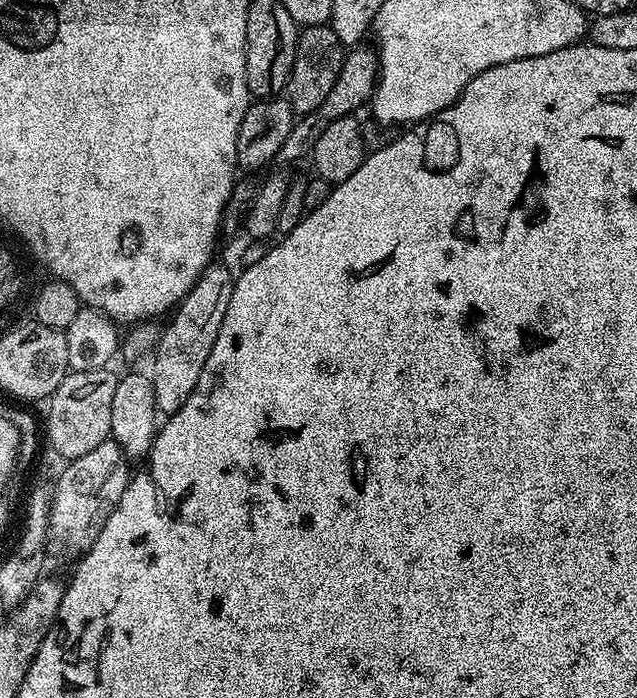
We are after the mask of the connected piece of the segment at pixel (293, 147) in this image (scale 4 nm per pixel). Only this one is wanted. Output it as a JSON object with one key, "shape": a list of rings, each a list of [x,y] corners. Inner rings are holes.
{"shape":[[[356,46],[351,49],[344,57],[344,65],[338,74],[338,82],[334,82],[334,90],[326,94],[326,102],[318,106],[315,112],[305,112],[293,123],[290,134],[286,134],[286,142],[282,142],[280,147],[279,159],[300,160],[307,157],[314,150],[322,130],[330,126],[343,116],[350,116],[359,113],[359,108],[369,103],[372,99],[372,91],[376,88],[376,77],[378,75],[378,56],[371,47]]]}

